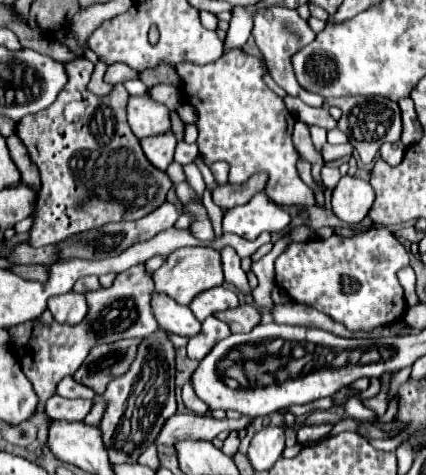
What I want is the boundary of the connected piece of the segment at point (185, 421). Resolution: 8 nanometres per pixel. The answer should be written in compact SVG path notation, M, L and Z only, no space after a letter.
M175 414L163 426L159 440L155 444L173 446L175 440L213 440L217 434L225 430L245 430L253 424L255 418L241 416L239 420L217 420L213 416L197 416L197 414Z

